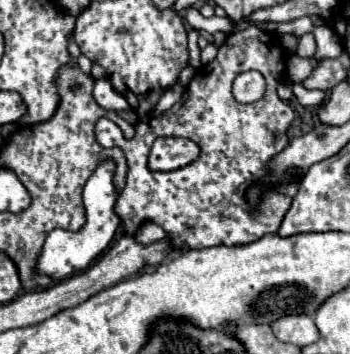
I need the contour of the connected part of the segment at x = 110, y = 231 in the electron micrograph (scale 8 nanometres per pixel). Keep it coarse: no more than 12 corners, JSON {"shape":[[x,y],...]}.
{"shape":[[102,161],[84,185],[86,225],[52,231],[36,271],[66,279],[112,241],[116,163]]}

